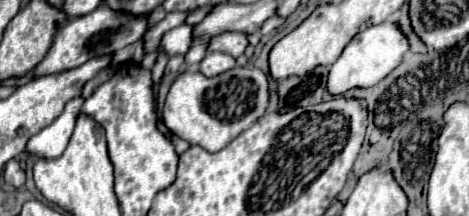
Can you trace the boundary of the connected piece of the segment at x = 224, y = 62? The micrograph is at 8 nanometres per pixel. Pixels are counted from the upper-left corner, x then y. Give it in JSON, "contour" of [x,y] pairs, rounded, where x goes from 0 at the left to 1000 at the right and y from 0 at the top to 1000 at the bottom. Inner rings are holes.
{"contour":[[[456,236],[456,245],[443,245],[443,255],[431,273],[431,292],[422,301],[422,319],[426,319],[439,356],[456,356],[456,347],[469,347],[469,338],[495,319],[499,301],[503,301],[503,282],[499,282],[495,255]]]}

